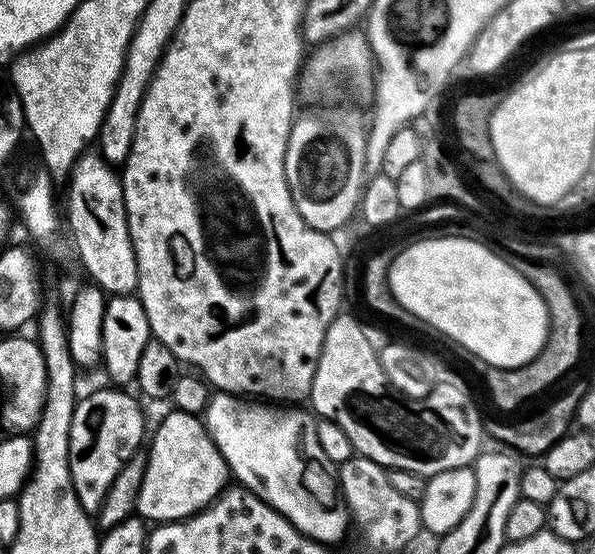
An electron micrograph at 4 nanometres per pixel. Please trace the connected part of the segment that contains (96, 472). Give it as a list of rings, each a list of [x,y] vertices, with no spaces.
[[[106,387],[78,400],[71,419],[69,466],[75,495],[79,495],[79,503],[90,515],[97,514],[107,487],[111,487],[115,475],[119,475],[123,466],[142,448],[144,437],[146,440],[145,413],[131,394]]]

